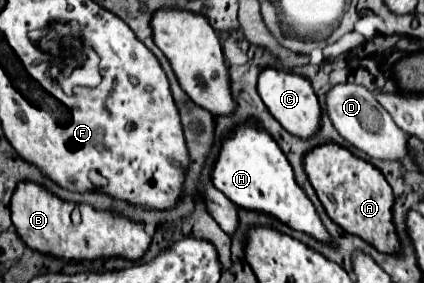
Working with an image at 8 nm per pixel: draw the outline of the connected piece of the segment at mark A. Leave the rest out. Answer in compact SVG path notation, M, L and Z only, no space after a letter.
M324 144L308 152L304 158L304 168L326 214L342 230L360 236L364 242L372 244L384 254L396 254L396 250L400 250L396 226L392 226L392 188L382 178L378 168L362 158L356 158L352 152L338 144Z

